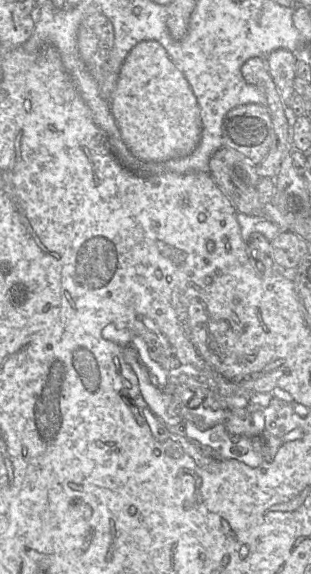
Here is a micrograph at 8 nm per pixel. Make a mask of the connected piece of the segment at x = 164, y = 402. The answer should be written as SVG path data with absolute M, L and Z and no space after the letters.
M127 356L126 360L133 367L138 377L143 398L154 414L158 416L159 420L162 420L166 424L178 424L179 422L183 422L182 419L170 418L169 408L173 403L173 397L151 383L146 368L137 361L137 358Z

